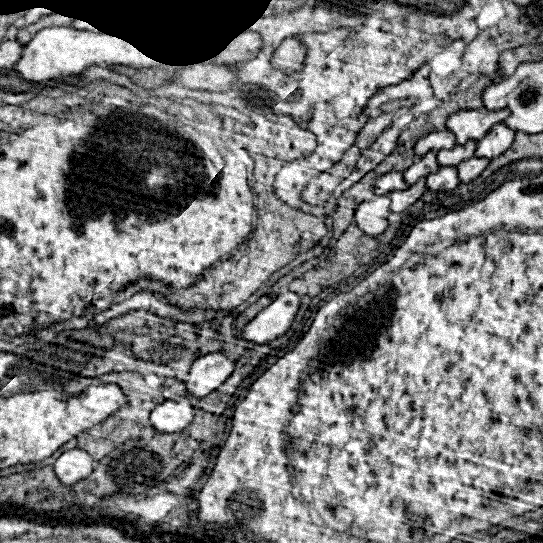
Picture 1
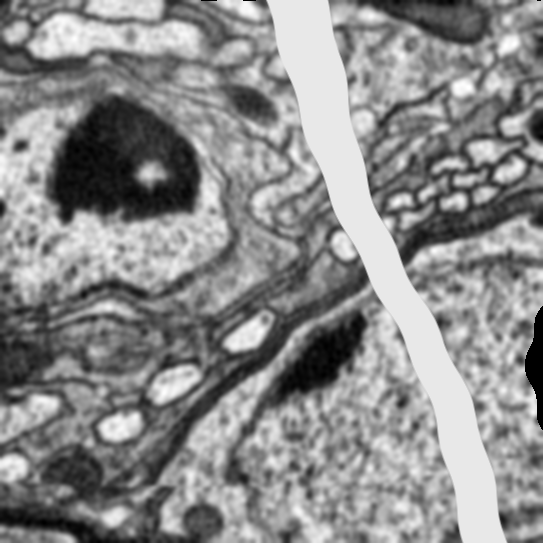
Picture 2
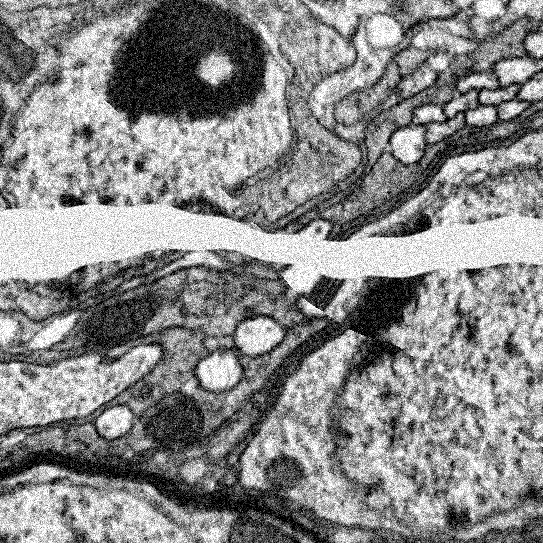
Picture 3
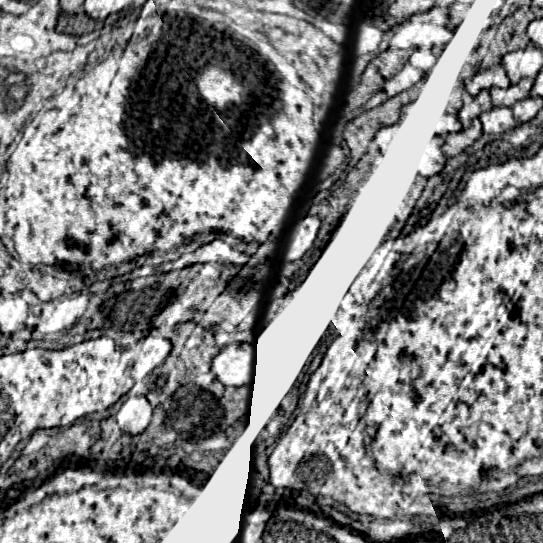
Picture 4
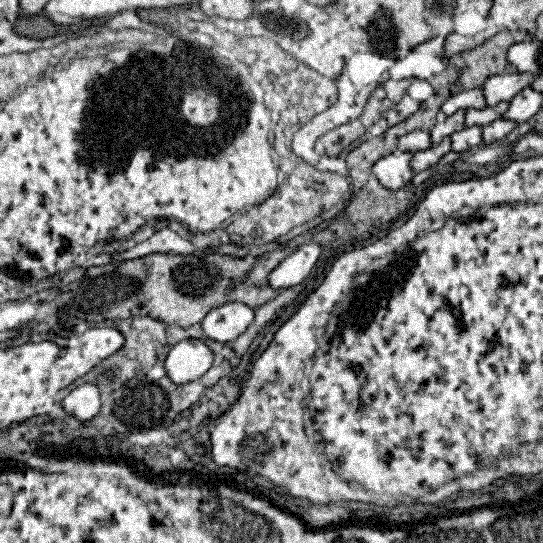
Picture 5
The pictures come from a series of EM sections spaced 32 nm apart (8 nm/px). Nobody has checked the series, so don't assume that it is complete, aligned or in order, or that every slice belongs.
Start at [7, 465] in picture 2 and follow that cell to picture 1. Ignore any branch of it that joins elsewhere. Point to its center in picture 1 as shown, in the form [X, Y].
[72, 467]

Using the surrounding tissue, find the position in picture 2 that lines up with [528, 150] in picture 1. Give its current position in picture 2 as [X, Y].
[541, 181]

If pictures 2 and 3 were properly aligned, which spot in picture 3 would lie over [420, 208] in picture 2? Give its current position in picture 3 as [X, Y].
[447, 121]

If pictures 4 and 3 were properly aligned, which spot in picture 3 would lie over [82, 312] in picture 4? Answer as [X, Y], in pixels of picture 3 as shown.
[70, 330]

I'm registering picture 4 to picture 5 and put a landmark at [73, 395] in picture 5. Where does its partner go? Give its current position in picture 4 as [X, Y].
[125, 408]

